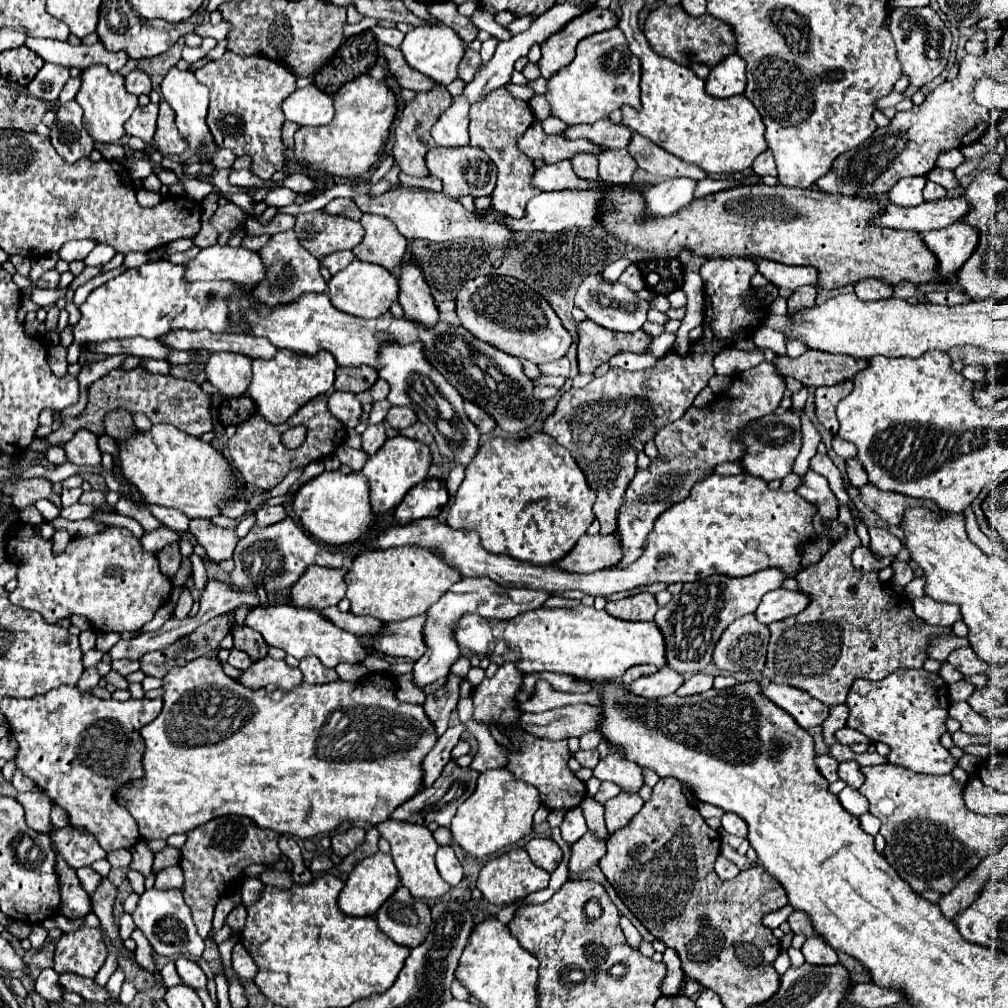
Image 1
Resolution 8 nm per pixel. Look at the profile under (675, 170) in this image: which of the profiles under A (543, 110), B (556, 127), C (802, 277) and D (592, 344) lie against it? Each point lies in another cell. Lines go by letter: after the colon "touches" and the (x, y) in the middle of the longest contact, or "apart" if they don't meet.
A: apart
B: apart
C: apart
D: apart

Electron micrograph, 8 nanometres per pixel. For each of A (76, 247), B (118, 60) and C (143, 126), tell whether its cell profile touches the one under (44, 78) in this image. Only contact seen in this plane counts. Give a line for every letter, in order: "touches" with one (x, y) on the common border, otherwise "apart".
A: apart
B: touches (57, 64)
C: apart

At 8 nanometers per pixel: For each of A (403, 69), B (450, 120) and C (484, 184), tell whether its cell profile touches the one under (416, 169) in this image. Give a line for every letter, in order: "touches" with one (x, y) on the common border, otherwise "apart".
A: touches (426, 90)
B: touches (436, 121)
C: touches (425, 160)

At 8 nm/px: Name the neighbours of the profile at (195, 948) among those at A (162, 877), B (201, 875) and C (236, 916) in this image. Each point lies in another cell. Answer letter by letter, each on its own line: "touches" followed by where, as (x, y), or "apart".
A: touches (167, 889)
B: touches (191, 915)
C: apart

